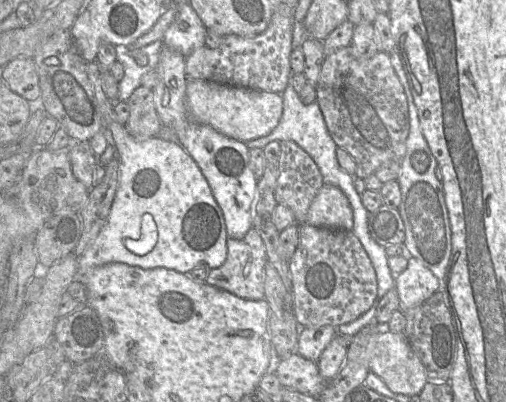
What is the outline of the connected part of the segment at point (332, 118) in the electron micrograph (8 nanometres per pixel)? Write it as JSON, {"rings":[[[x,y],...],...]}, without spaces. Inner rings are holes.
{"rings":[[[350,45],[327,53],[316,96],[329,135],[356,163],[356,177],[365,179],[389,161],[402,161],[410,128],[408,103],[390,53],[377,51],[368,59],[358,59]]]}

